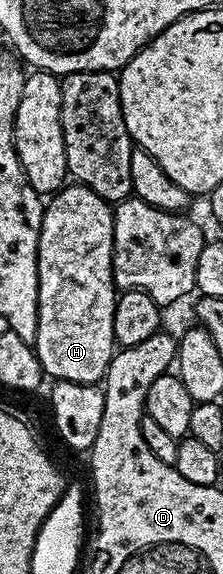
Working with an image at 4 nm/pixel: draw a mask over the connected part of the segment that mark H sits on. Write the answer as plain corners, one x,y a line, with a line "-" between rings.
82,183
65,185
46,200
41,217
37,249
37,337
35,355
43,366
44,376
52,380
98,384
107,374
117,344
113,333
113,309
117,288
113,277
113,229
115,213
112,204

